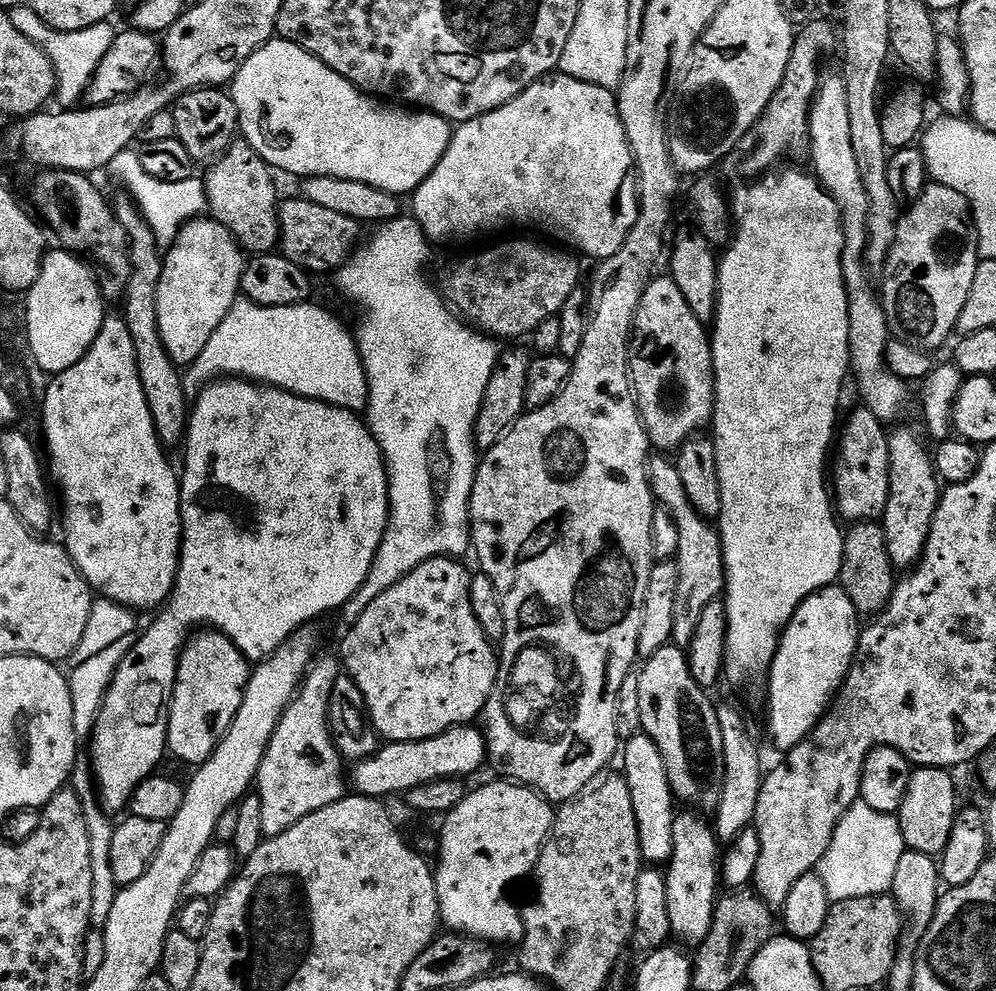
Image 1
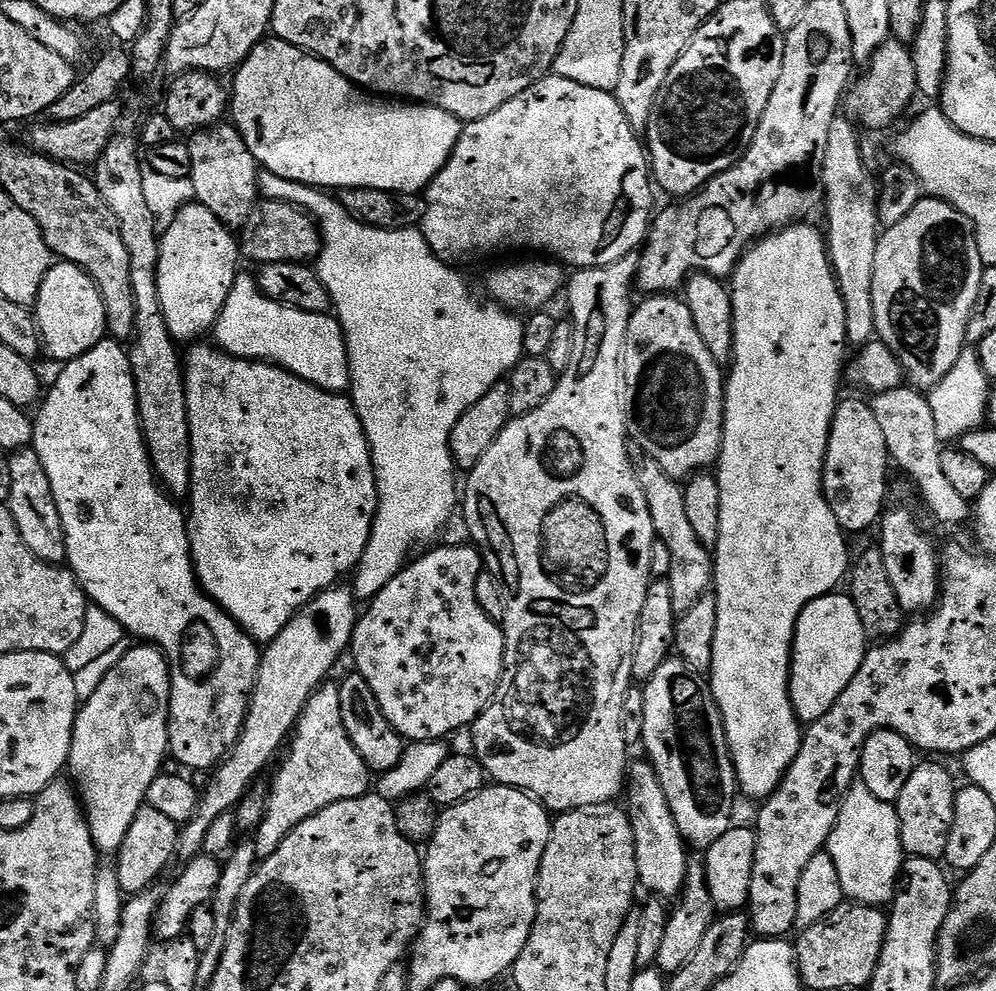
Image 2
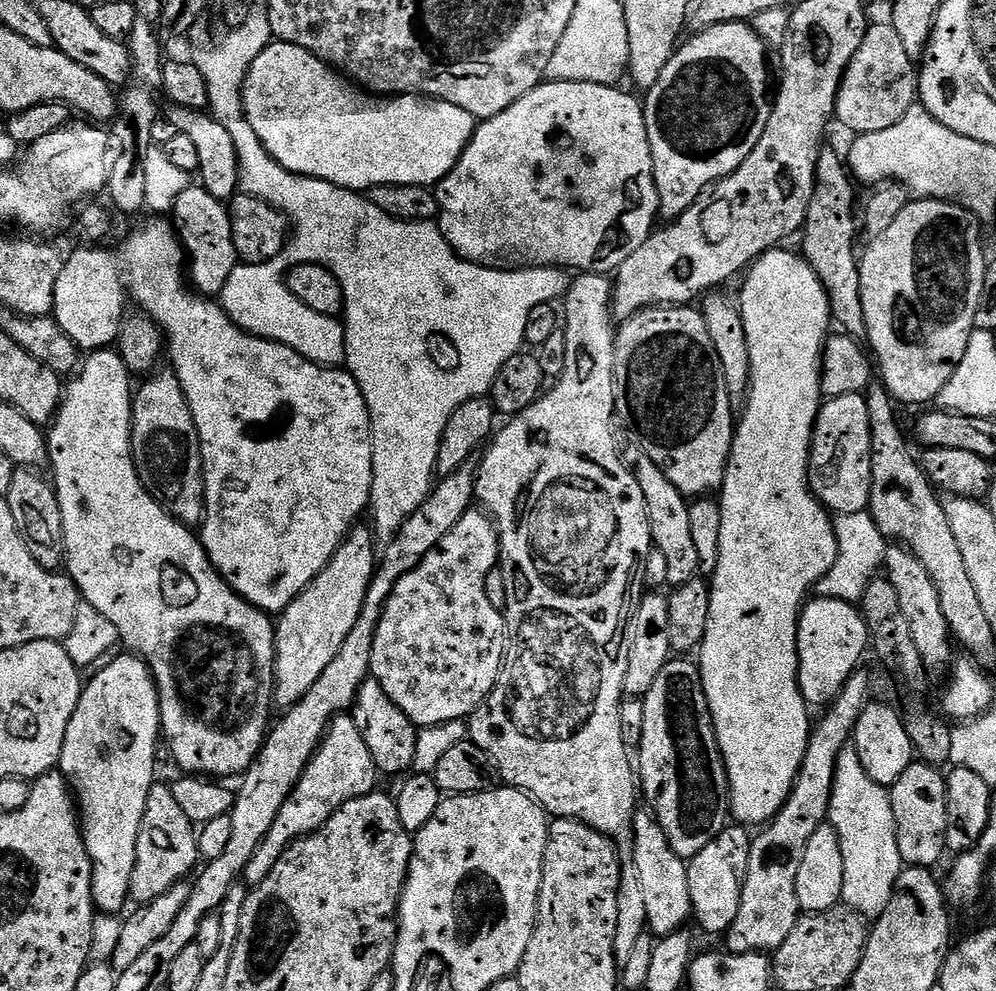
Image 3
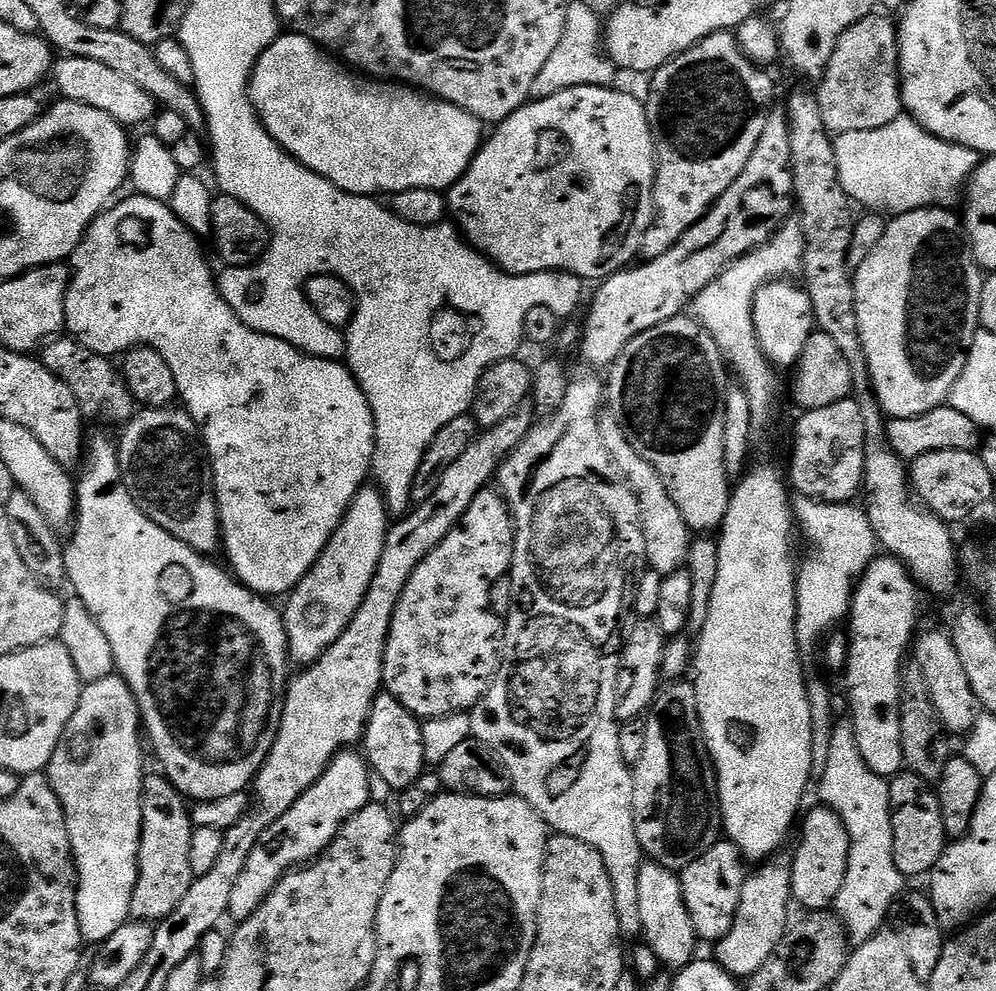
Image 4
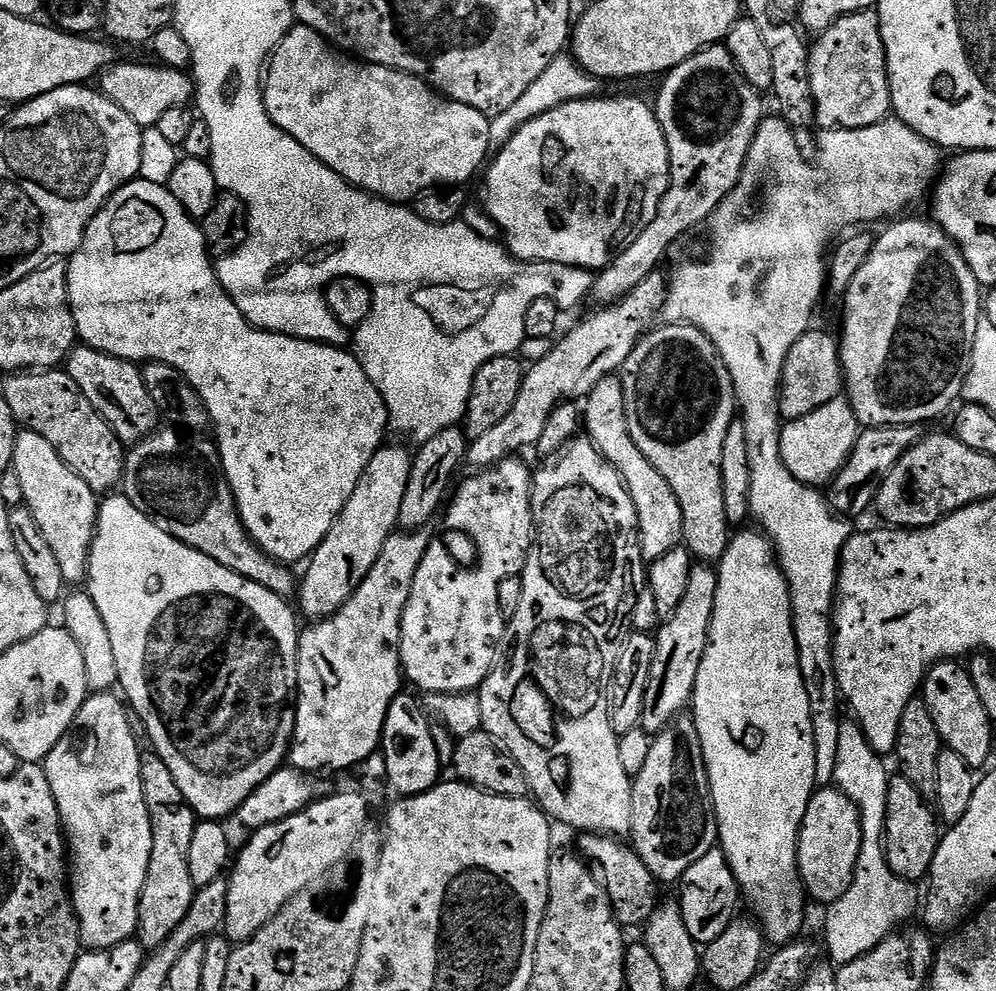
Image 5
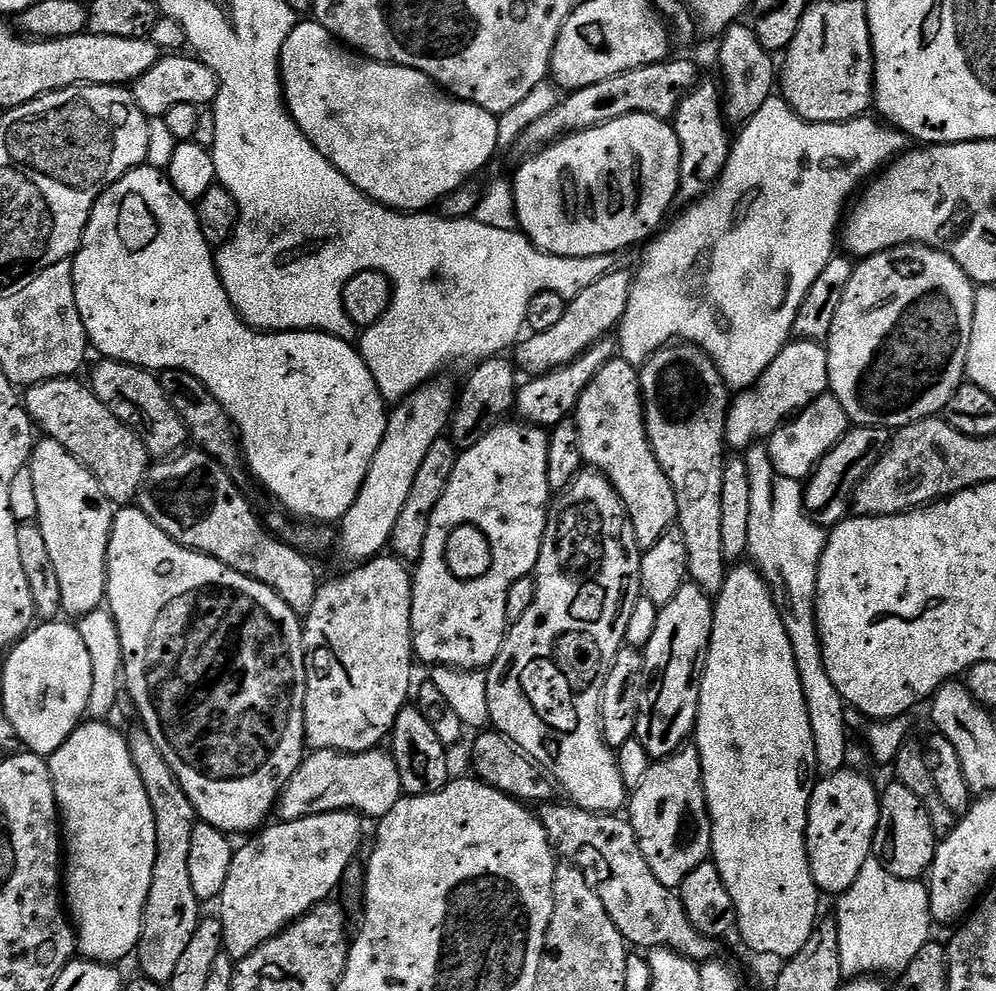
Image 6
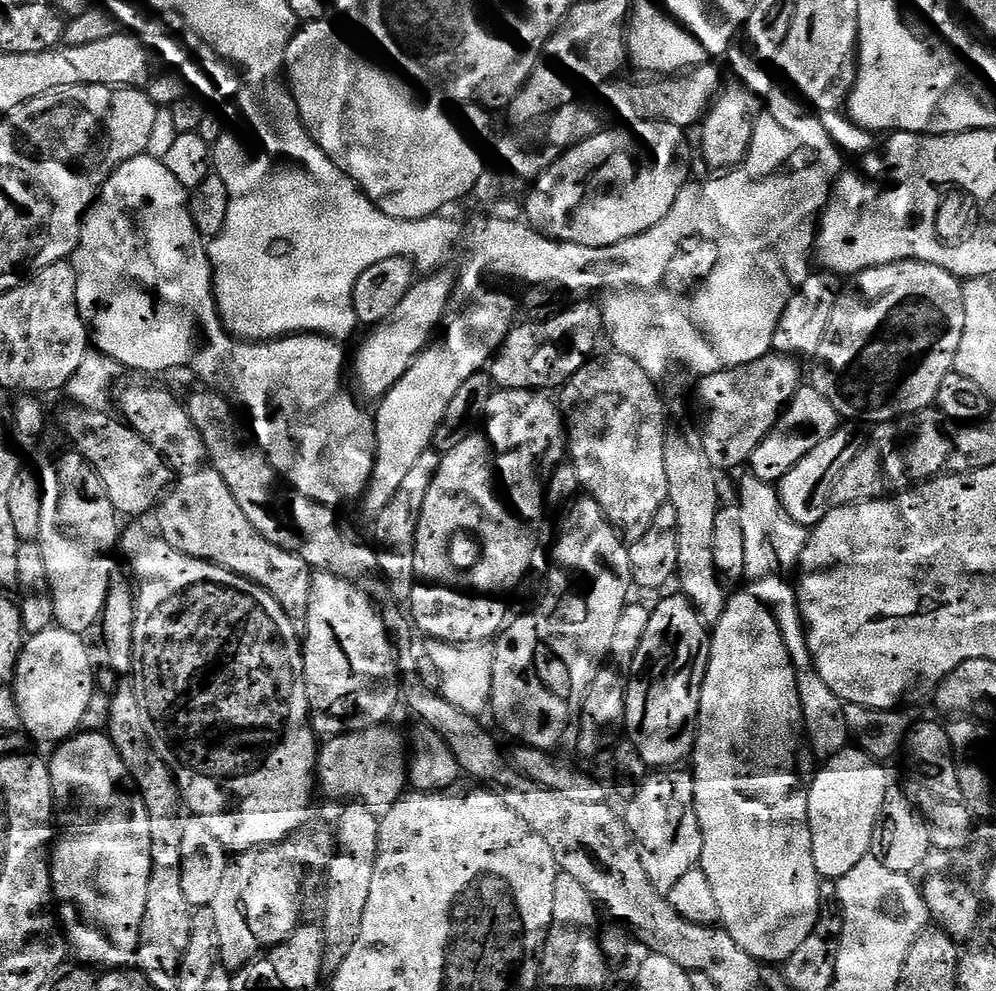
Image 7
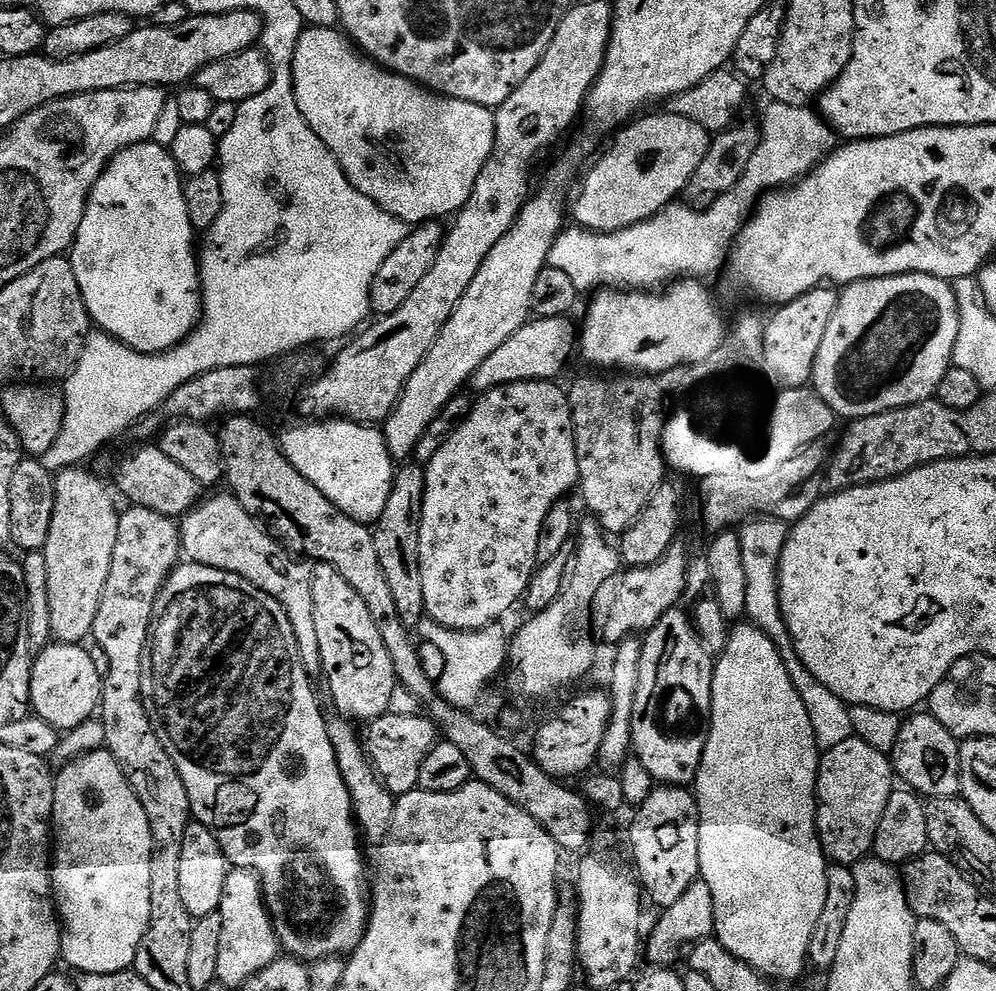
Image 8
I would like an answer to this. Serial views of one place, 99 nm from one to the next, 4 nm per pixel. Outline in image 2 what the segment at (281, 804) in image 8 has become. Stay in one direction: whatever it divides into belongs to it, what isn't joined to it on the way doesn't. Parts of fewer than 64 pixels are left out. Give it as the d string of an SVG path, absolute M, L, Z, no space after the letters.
M105 338L98 342L86 354L67 361L64 368L56 376L52 389L47 389L42 403L39 405L40 413L35 413L32 426L31 447L35 448L38 458L42 458L42 466L46 466L46 475L50 477L50 490L54 490L54 502L58 502L58 514L62 518L64 537L68 558L67 567L80 583L84 595L93 605L96 604L108 616L113 616L129 637L140 642L147 642L163 652L168 659L168 670L172 679L170 702L168 703L168 746L171 759L185 764L188 768L217 767L231 752L240 736L244 719L248 713L248 703L252 701L252 692L256 689L256 672L260 669L261 649L257 641L253 640L243 628L240 627L232 615L224 611L207 592L200 586L196 578L196 569L192 567L192 551L188 545L188 526L185 513L180 513L180 508L175 499L162 487L152 470L152 459L148 456L148 448L144 444L144 431L140 428L140 411L136 405L136 383L132 377L132 361L129 353L122 349L121 341Z

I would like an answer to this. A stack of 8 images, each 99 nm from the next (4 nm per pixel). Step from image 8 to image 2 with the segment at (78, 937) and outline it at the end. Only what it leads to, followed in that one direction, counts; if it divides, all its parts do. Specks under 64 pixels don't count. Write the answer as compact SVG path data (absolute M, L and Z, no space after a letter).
M144 642L139 646L132 646L110 670L110 674L102 678L102 686L98 686L98 690L94 690L94 694L90 694L90 698L79 705L66 772L84 806L84 817L88 819L88 829L96 844L97 853L119 852L122 838L130 834L130 822L134 822L140 809L145 807L150 782L161 775L163 768L160 767L164 764L164 756L166 760L170 752L168 703L171 689L168 659L159 648Z

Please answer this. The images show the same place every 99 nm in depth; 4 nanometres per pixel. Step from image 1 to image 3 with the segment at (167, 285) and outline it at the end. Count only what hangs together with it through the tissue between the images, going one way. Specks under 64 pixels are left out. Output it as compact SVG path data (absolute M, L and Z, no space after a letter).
M189 186L182 190L182 194L178 194L178 202L173 206L170 216L188 259L186 272L191 287L205 298L219 297L230 274L238 267L225 203L214 198L202 186Z

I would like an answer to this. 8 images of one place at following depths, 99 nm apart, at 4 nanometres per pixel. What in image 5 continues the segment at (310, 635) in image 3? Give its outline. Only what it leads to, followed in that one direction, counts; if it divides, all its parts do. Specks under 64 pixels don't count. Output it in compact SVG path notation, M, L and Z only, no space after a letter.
M388 442L388 443L385 443L380 449L378 449L378 451L376 451L376 453L374 454L374 458L370 458L370 466L366 466L366 470L362 470L362 478L358 478L358 486L354 486L354 494L350 494L350 502L346 502L346 506L342 510L342 514L338 514L338 518L330 526L330 530L326 534L326 538L324 539L322 543L320 543L320 545L318 545L315 552L312 553L310 559L307 561L307 564L308 563L309 564L308 564L308 569L306 569L304 572L304 576L302 572L302 579L299 581L299 584L298 584L298 601L300 600L300 608L301 608L301 609L299 608L299 611L302 613L302 616L303 616L302 611L304 611L304 616L306 619L308 619L308 622L319 622L319 621L325 620L325 618L328 616L333 616L333 614L335 614L335 612L338 611L339 608L342 607L342 605L346 601L348 601L349 598L352 597L352 595L354 594L354 590L358 590L358 586L362 582L362 578L366 578L366 574L370 574L370 570L374 566L374 562L378 562L378 558L382 554L382 546L386 546L386 542L392 537L393 532L397 531L397 528L400 522L400 511L402 510L402 498L406 494L406 482L410 482L410 470L412 469L412 458L413 458L413 453L411 451L407 452L406 449L399 448L398 445L391 444L391 442Z

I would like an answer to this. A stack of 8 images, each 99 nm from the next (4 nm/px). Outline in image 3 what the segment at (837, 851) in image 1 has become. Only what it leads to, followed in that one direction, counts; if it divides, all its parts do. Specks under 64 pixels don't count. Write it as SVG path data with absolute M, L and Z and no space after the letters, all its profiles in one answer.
M845 746L836 763L827 821L838 834L838 842L842 846L843 903L865 918L879 918L893 898L896 882L900 879L902 871L902 861L898 854L896 823L894 822L894 810L892 809L889 789L883 784L874 782L874 778L870 778L870 774L866 774L866 770L862 770L862 758L858 758L855 747Z

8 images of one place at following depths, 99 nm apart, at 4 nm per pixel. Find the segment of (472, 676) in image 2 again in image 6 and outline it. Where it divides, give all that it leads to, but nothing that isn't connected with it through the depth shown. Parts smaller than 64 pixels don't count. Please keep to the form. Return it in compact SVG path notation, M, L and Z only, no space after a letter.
M501 422L491 428L474 446L463 449L456 457L456 465L450 474L450 482L446 482L446 490L442 490L442 498L438 498L438 506L434 506L434 514L430 514L430 530L426 530L426 546L422 550L418 563L414 568L412 581L412 651L415 659L427 666L443 666L461 670L484 670L498 658L504 645L504 637L510 627L506 616L507 594L514 582L524 577L531 577L536 570L538 554L542 550L542 538L548 525L550 507L550 489L548 486L548 437L549 433L534 424Z

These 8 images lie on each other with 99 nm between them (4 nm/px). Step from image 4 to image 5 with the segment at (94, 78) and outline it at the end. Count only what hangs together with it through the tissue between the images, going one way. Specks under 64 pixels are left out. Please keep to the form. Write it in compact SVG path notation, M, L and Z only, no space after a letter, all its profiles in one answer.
M116 62L105 68L98 80L99 91L118 106L122 106L122 110L126 110L126 114L130 114L130 118L134 118L134 122L138 122L138 126L143 129L154 128L158 118L162 118L162 114L169 110L174 110L174 106L191 105L194 100L194 81L187 71L151 63Z

